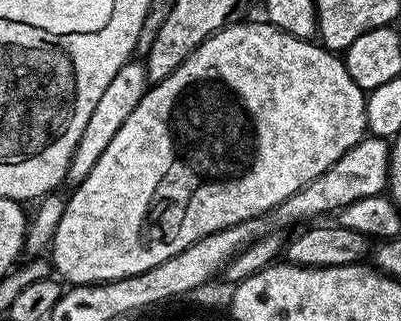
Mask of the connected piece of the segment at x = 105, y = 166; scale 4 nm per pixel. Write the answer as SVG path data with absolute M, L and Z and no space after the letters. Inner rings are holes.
M232 22L232 23L230 23L230 24L228 24L228 25L227 25L227 27L225 27L225 28L223 28L223 29L221 29L221 30L220 30L220 32L214 32L214 33L213 33L213 34L212 34L212 36L211 36L211 37L210 37L210 38L209 38L209 39L208 39L208 40L206 40L206 41L205 41L205 42L201 42L201 46L197 46L197 50L193 50L193 54L189 54L189 58L185 58L185 62L181 62L181 66L177 66L177 70L173 70L173 74L169 74L169 78L165 78L165 79L164 79L164 80L163 80L163 81L161 81L161 82L160 82L160 83L159 83L159 84L153 84L153 85L150 85L150 87L148 87L148 90L147 90L147 92L146 92L146 93L145 93L145 94L144 94L144 95L143 95L143 97L142 97L142 98L141 98L141 102L137 102L137 110L133 110L133 114L129 114L129 118L125 118L125 122L124 122L124 123L123 123L123 125L122 125L122 126L121 126L121 130L117 130L117 134L113 134L113 142L109 142L109 146L105 146L105 154L101 154L101 158L99 158L99 159L97 159L97 164L96 164L96 165L95 165L95 166L93 166L93 170L91 170L91 171L89 171L89 176L88 176L88 177L87 177L87 178L85 178L85 180L84 180L84 181L83 181L83 182L81 182L81 183L80 183L80 184L77 184L77 185L74 185L74 188L73 188L73 192L75 192L75 193L73 193L73 194L72 194L72 196L70 196L70 195L68 195L68 196L67 196L67 197L66 197L66 202L67 202L67 205L66 205L66 206L65 206L65 214L61 214L61 222L57 222L57 230L56 230L56 231L55 231L55 236L54 236L54 238L53 238L53 239L52 239L52 240L51 240L51 246L50 246L50 249L49 249L49 260L50 260L50 263L51 263L51 264L52 264L52 265L53 265L53 268L54 268L54 271L55 271L55 272L56 272L56 273L58 273L58 272L60 272L60 274L59 274L59 273L58 273L58 275L59 275L59 276L60 276L60 277L62 277L62 279L63 279L63 280L64 280L64 281L66 281L66 283L67 283L67 284L68 284L68 285L71 285L71 286L74 286L74 285L77 285L77 284L108 284L108 283L109 283L109 282L110 282L110 281L111 281L111 280L120 280L120 279L121 279L121 278L129 278L129 277L130 277L130 276L136 276L136 275L137 275L137 274L141 274L141 273L142 273L142 272L144 272L144 271L145 271L145 270L153 270L153 266L161 266L161 262L165 262L165 261L166 261L166 260L168 260L168 259L169 259L169 258L173 258L173 257L174 257L174 256L176 256L176 255L177 255L177 254L181 254L181 250L185 250L185 249L186 249L186 248L187 248L187 247L188 247L188 246L189 246L189 245L190 245L190 244L192 244L192 243L193 243L193 242L197 242L197 241L198 241L198 240L200 240L200 239L201 239L201 238L205 238L205 237L206 237L206 236L208 236L208 235L209 235L209 234L213 234L213 233L214 233L214 232L220 232L220 231L221 231L221 230L225 230L225 229L226 229L226 228L228 228L228 227L229 227L229 226L233 226L233 225L234 225L234 224L240 224L240 223L241 223L241 222L245 222L245 221L246 221L246 220L251 220L251 219L253 219L253 217L254 217L254 216L261 216L261 215L264 215L264 214L266 214L266 213L268 213L268 212L270 212L270 211L271 211L271 209L273 209L273 208L276 208L276 206L277 206L277 205L279 205L279 204L280 204L280 203L281 203L281 202L285 202L285 198L289 198L289 197L290 197L290 196L292 196L292 195L293 195L293 194L297 194L297 190L301 190L301 189L302 189L302 188L303 188L303 187L304 187L304 186L306 186L306 185L307 185L307 184L308 184L308 183L309 183L309 182L313 182L313 178L317 178L317 177L318 177L318 176L320 176L320 175L321 175L321 174L325 174L325 170L329 170L329 166L333 166L333 162L337 162L337 158L341 158L341 154L345 154L345 153L346 153L346 152L348 152L348 150L349 150L349 149L351 149L351 148L352 148L352 147L353 147L353 146L357 146L357 145L358 145L358 144L359 144L359 142L360 142L360 140L362 140L362 139L364 139L364 136L365 136L365 133L366 133L366 132L367 132L367 119L366 119L366 118L365 118L365 106L366 106L366 105L367 105L367 97L366 97L366 95L365 95L365 92L364 92L364 89L361 89L361 88L359 88L359 87L358 87L358 86L357 86L357 82L353 82L353 78L352 78L352 77L351 77L351 75L350 75L350 74L349 74L349 70L348 70L348 69L347 69L347 65L346 65L346 63L344 63L344 61L343 61L343 60L342 60L342 59L340 59L340 57L339 57L339 56L338 56L338 55L336 55L336 53L333 53L333 52L329 52L329 51L327 51L327 49L326 49L326 48L324 48L324 47L322 47L322 46L320 46L320 45L319 45L319 44L318 44L318 43L315 43L315 42L312 42L312 41L311 41L311 40L302 40L302 39L301 39L301 38L297 38L297 37L296 37L296 36L294 36L294 35L293 35L293 34L285 34L285 33L284 33L284 32L282 32L282 30L281 30L281 29L279 29L279 28L274 28L274 27L273 27L273 26L272 26L272 25L271 25L271 24L269 24L269 23L266 23L266 22L260 22L260 24L247 24L247 23L248 23L248 22ZM223 84L224 84L224 86L225 86L225 87L227 87L227 88L228 88L228 90L229 90L229 91L231 91L231 92L232 92L232 94L233 94L233 95L235 95L235 96L236 96L236 98L237 98L237 99L239 99L239 104L240 104L240 106L241 106L241 107L243 107L243 112L244 112L244 114L245 114L245 115L247 115L247 116L248 116L248 118L249 118L249 119L251 119L251 128L252 128L252 130L253 130L253 131L255 131L255 137L253 137L253 138L252 138L252 140L239 140L239 141L237 141L237 142L236 142L236 144L235 144L235 128L234 128L234 126L233 126L233 125L231 125L231 124L227 124L227 104L226 104L226 102L225 102L225 101L223 101ZM234 144L235 144L235 148L236 148L236 150L237 150L237 151L239 151L239 156L240 156L240 158L241 158L241 159L243 159L243 160L238 160L238 158L237 158L237 157L235 157L235 156L231 156L231 157L229 157L229 158L228 158L228 160L227 160L227 148L231 148L231 147L233 147L233 146L234 146Z

